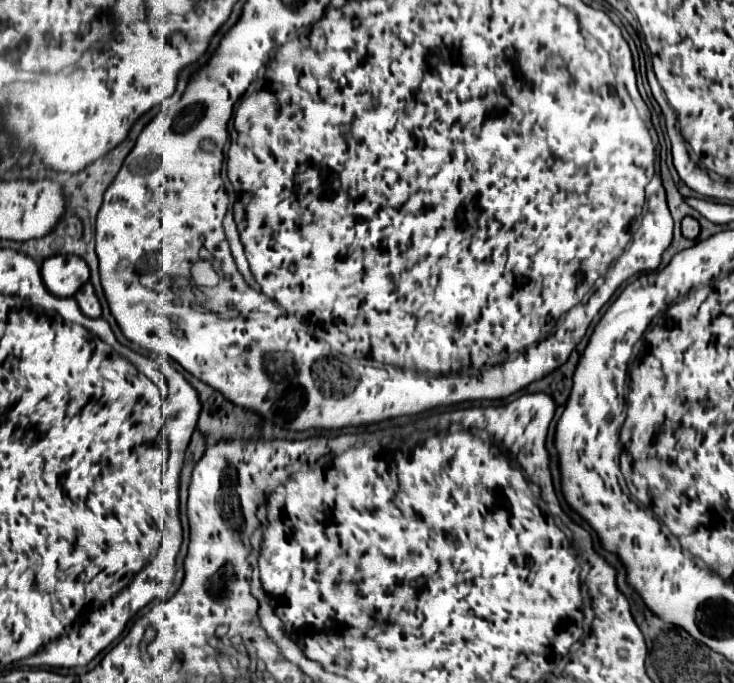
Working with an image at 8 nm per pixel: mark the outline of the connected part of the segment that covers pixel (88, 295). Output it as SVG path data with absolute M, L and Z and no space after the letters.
M86 282L76 294L74 294L74 300L78 302L80 310L88 316L88 318L100 318L102 314L102 308L100 308L100 302L94 294L94 288L90 282Z

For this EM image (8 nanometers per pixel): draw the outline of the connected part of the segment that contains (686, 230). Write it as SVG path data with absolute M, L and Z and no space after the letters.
M686 216L686 218L682 220L682 234L684 234L686 238L690 238L690 240L698 238L698 234L700 234L700 224L698 224L698 220Z

